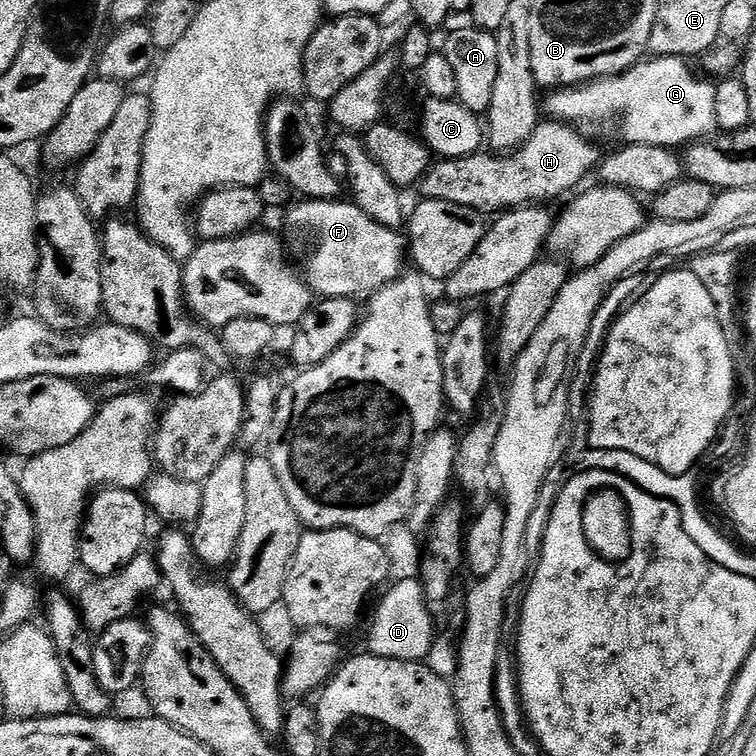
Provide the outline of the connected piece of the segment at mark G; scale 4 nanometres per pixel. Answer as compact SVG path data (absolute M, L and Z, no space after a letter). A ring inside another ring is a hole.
M682 56L645 58L618 76L604 76L575 88L557 88L547 93L543 111L561 124L570 124L585 134L620 124L624 144L662 146L673 150L708 137L717 131L714 118L716 84L703 75L695 76Z

